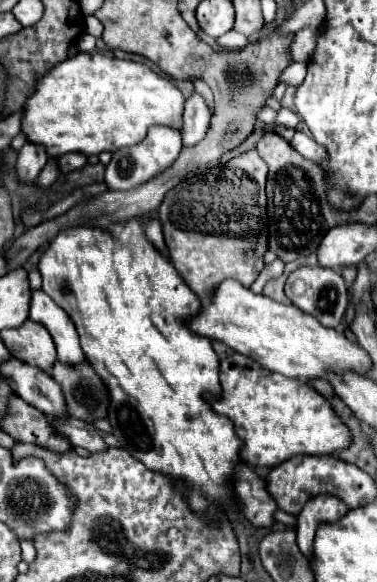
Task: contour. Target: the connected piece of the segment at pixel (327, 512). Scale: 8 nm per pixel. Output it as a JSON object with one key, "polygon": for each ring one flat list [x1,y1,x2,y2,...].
{"polygon":[[331,495,313,497,311,501,305,503,297,519,297,545,307,559,313,557,313,539,317,527,321,523,337,523,345,513,347,505]]}

